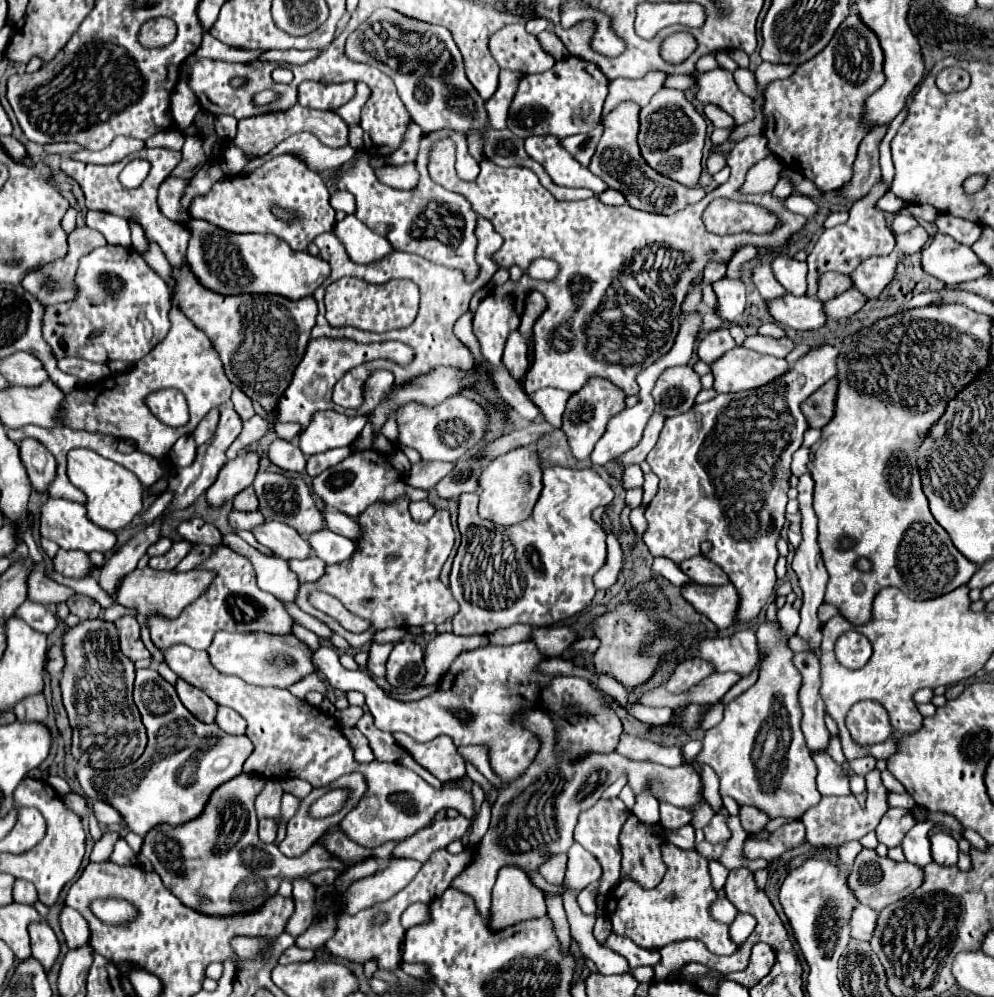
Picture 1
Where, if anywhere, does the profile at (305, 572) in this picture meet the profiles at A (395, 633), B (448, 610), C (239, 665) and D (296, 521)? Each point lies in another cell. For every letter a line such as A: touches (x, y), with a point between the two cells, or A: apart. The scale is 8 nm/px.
A: apart
B: touches (318, 580)
C: apart
D: apart

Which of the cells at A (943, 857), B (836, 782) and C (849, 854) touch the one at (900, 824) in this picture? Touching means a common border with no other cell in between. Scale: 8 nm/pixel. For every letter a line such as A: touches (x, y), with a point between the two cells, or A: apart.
A: apart
B: apart
C: apart

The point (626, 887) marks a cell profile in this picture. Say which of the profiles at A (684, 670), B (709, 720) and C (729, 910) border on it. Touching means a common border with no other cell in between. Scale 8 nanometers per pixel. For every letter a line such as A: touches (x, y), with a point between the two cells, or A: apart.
A: apart
B: apart
C: touches (714, 916)

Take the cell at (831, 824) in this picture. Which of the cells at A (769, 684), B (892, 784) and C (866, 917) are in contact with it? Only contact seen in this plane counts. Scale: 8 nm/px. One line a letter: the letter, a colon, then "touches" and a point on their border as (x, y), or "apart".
A: touches (811, 806)
B: touches (882, 783)
C: apart

